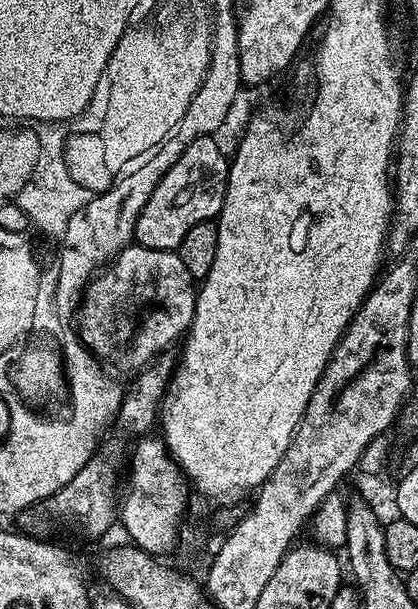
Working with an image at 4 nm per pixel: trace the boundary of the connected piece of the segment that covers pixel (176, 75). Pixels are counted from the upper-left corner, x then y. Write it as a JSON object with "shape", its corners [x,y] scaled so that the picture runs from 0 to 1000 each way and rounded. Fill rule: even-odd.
{"shape":[[[450,38],[411,39],[411,48],[388,62],[359,53],[316,53],[287,79],[258,85],[244,105],[249,122],[237,126],[239,143],[203,182],[182,194],[177,220],[167,225],[163,264],[182,296],[230,314],[242,312],[278,296],[282,278],[311,259],[344,250],[344,243],[400,230],[435,200],[464,154],[474,154],[483,141],[488,105],[498,105],[498,51]]]}

